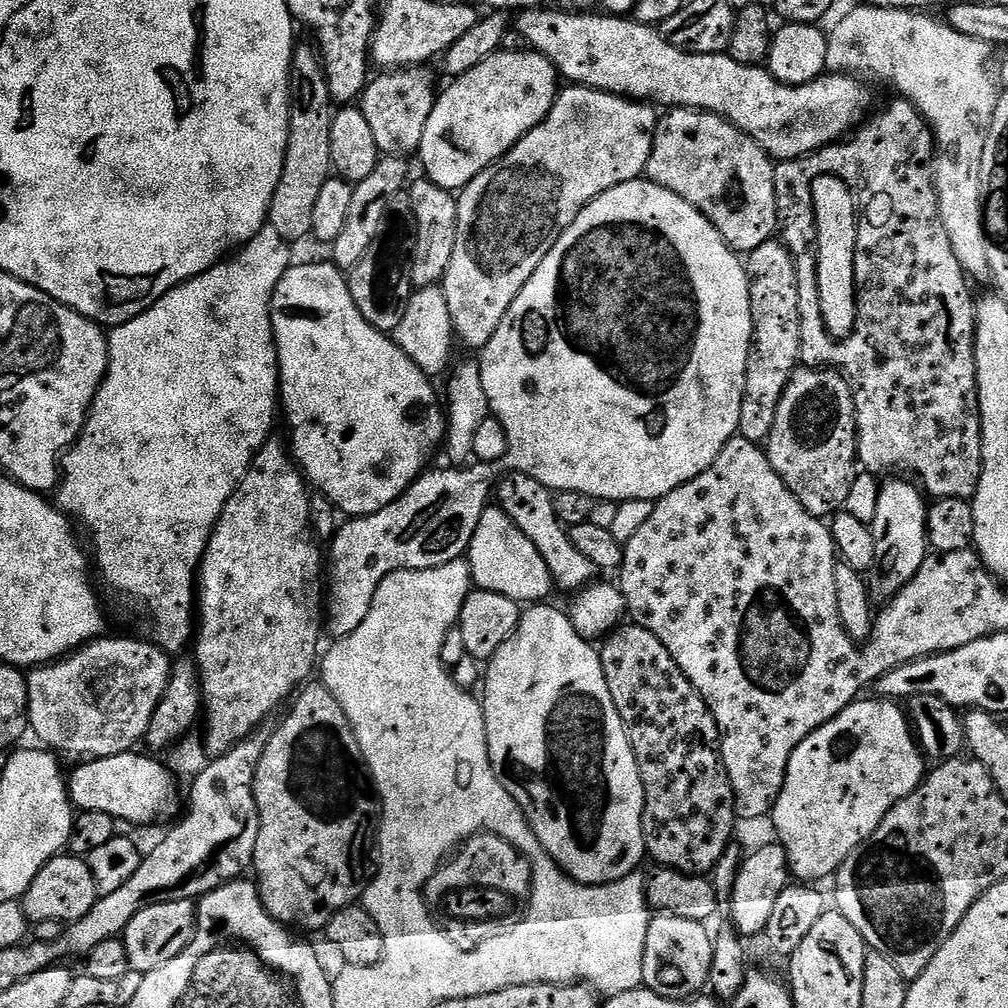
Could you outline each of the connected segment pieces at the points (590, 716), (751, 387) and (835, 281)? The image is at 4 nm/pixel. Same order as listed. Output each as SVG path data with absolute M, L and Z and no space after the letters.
M537 602L523 609L514 634L487 661L482 676L482 707L488 758L498 782L518 802L530 830L577 884L609 884L637 871L646 860L644 847L644 787L624 729L610 698L599 651L574 630L567 611Z
M773 238L747 253L748 289L752 299L752 352L746 366L746 386L740 411L739 435L763 445L774 430L778 402L801 363L798 326L798 274L789 245Z
M824 176L813 184L811 219L816 222L818 230L818 292L822 297L822 316L826 322L828 335L837 342L844 342L856 331L856 302L858 299L858 285L856 283L856 243L860 229L860 214L855 191L848 187L845 180L836 176Z

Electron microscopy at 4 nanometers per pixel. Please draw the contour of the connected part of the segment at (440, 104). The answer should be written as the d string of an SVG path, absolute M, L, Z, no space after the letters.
M508 51L495 52L486 58L486 62L474 66L474 70L455 77L449 83L452 85L437 95L434 110L430 110L430 119L426 121L426 131L422 133L418 159L424 167L423 175L438 186L463 190L472 179L482 174L482 170L501 160L526 133L533 132L550 114L558 95L558 73L555 66L541 52Z

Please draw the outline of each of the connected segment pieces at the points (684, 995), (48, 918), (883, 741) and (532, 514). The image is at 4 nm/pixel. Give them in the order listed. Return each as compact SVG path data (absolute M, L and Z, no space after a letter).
M656 914L648 921L646 950L642 954L643 987L671 1000L691 1000L709 987L713 937L698 920Z
M61 854L52 857L50 862L46 862L46 866L42 866L42 870L38 870L34 882L30 882L22 898L22 905L29 925L35 926L38 922L58 922L67 926L86 918L86 914L90 914L90 910L96 905L97 899L94 874L90 874L87 859Z
M857 698L853 700L850 706L846 706L846 710L839 712L833 720L826 722L818 730L814 730L814 734L807 736L794 750L794 754L790 758L788 769L784 775L784 785L778 794L775 806L771 810L770 821L772 820L773 826L776 827L775 839L781 844L784 848L784 853L788 856L788 867L791 875L795 877L797 881L820 882L816 880L824 880L827 876L828 879L835 877L852 851L864 840L868 840L874 830L878 830L878 826L886 818L888 811L890 811L899 800L905 800L925 778L926 767L924 768L924 762L926 763L926 756L917 743L916 733L913 731L913 725L910 723L909 713L905 711L899 703L887 698L871 699L872 700L863 700L863 698Z
M519 471L504 477L494 489L495 503L514 522L514 526L518 526L518 530L522 530L522 534L526 534L526 538L534 542L534 550L542 554L552 575L553 585L559 591L561 588L567 594L575 594L597 579L598 569L594 562L590 562L590 558L586 558L586 554L582 554L582 550L578 550L578 546L574 546L569 529L566 524L564 528L559 514L556 513L555 499L557 497L551 488L542 486L542 482Z

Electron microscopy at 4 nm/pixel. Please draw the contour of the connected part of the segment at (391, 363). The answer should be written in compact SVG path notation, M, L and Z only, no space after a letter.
M329 263L314 266L292 266L286 270L286 274L278 282L278 286L272 291L272 329L276 339L276 353L278 354L278 366L280 367L280 398L279 407L282 416L288 419L288 428L292 431L292 444L290 443L290 455L297 468L300 469L305 481L317 493L325 496L333 505L337 513L345 517L361 517L374 514L383 507L390 506L398 499L408 487L410 487L425 471L428 459L432 451L445 443L446 413L442 407L442 400L436 397L436 388L433 381L425 372L414 366L412 359L396 345L391 335L382 333L366 322L354 302L354 298L348 289L347 279L342 275L341 269L335 264Z

